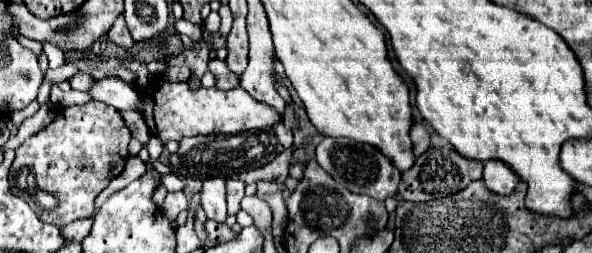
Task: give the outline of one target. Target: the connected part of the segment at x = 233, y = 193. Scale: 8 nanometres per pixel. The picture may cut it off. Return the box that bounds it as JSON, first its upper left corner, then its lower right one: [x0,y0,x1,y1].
[226,179,244,215]

